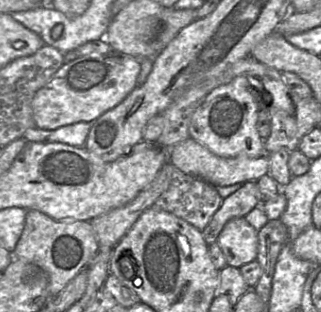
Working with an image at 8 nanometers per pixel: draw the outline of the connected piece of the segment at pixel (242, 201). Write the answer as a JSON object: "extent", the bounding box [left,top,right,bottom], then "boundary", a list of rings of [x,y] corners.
{"extent":[202,181,260,246],"boundary":[[[248,181],[223,199],[220,208],[202,230],[203,238],[209,246],[216,242],[224,225],[233,218],[245,217],[260,203],[260,192],[256,181]]]}

